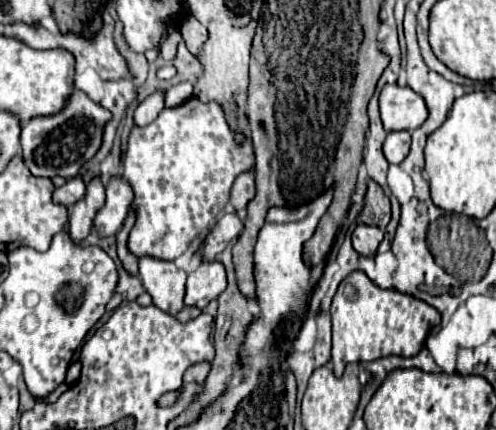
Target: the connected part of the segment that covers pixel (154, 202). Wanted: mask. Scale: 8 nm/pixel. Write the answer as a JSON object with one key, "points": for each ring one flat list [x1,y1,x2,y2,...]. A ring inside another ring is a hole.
{"points":[[190,97,178,107,162,109,160,115,146,127,134,125,128,137,128,151,122,173,134,187,132,209,136,213,136,223,128,237,130,251,136,257,140,257,140,253,148,253,152,257,164,257,166,261,174,261,176,257,180,257,200,235,200,231,218,219,228,203,234,179,246,171,254,171,250,127,246,127,246,135,238,143,234,131,226,121,222,105,216,101,202,103,198,97]]}

